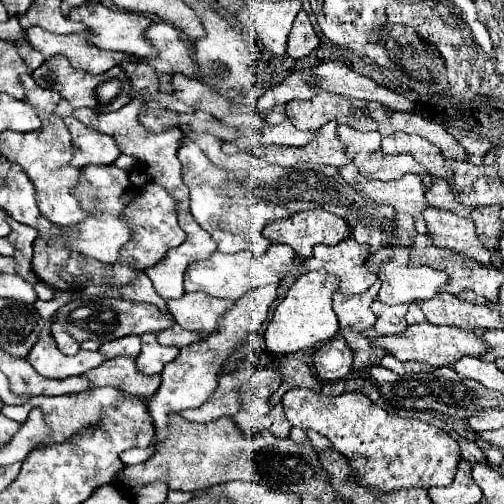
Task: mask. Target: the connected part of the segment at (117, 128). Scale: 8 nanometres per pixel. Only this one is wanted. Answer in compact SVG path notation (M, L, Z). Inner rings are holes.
M62 99L56 113L60 113L60 117L76 117L80 123L88 125L90 129L114 137L116 145L120 147L122 153L126 153L130 157L136 157L140 163L146 165L146 175L150 177L150 181L154 181L154 183L162 185L164 189L168 189L172 193L172 197L176 197L180 203L188 203L188 187L182 179L182 167L180 167L178 157L176 157L176 151L180 147L180 133L182 131L178 127L168 127L162 133L150 133L148 129L142 129L142 123L140 123L140 117L138 117L142 107L144 107L144 101L132 99L118 113L98 115L92 109L76 109L66 99Z

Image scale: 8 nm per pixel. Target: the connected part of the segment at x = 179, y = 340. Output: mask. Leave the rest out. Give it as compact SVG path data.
M178 323L172 327L172 329L164 329L158 333L158 341L160 345L174 345L174 347L186 347L186 345L192 345L192 343L198 343L202 341L204 335L198 333L198 331L188 331L188 329L182 329Z

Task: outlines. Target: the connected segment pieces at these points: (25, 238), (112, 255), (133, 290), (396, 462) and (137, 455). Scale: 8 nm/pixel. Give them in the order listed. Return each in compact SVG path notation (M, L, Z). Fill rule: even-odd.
M8 217L8 223L12 225L12 233L8 235L8 239L16 245L16 249L18 249L18 275L22 275L26 281L32 281L32 283L36 283L36 277L34 277L34 273L32 271L28 271L30 269L30 247L32 247L32 241L36 239L36 235L38 235L38 231L34 229L34 227L28 227L28 225L22 225L22 223L16 223L14 219L10 219Z
M88 165L82 167L82 175L80 175L80 187L76 185L74 193L80 195L80 203L86 209L92 209L92 217L88 217L86 223L80 225L72 225L72 227L62 227L66 235L70 235L68 241L68 249L78 251L86 257L94 257L102 263L118 263L118 255L120 249L132 239L134 229L132 225L124 219L124 207L134 199L134 187L128 181L128 173L118 169L116 165Z
M138 273L138 279L130 285L120 287L120 297L128 297L134 301L144 301L144 303L152 303L158 309L166 309L166 301L154 291L152 281L148 281L148 277L144 277L144 273Z
M292 389L282 397L282 405L286 411L288 421L294 427L302 429L312 429L320 435L324 435L330 443L332 449L342 453L352 469L352 481L366 487L366 489L376 489L380 493L390 493L390 491L400 491L400 489L412 489L412 487L446 487L452 483L456 475L456 465L460 461L460 449L458 443L442 429L428 425L420 419L404 419L394 413L388 413L386 409L378 407L372 403L364 393L352 391L352 393L342 393L342 395L324 395L316 393L312 389Z
M151 444L145 449L133 448L127 450L120 455L120 459L126 466L133 466L148 460L154 453L155 449L153 444Z

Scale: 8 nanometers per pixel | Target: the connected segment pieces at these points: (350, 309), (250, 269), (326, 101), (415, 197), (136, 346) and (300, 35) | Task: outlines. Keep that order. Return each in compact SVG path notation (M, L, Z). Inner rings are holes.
M378 279L370 289L358 295L344 295L344 293L334 293L334 311L340 321L340 329L352 325L354 329L372 329L376 323L376 315L372 313L370 305L378 297L382 281Z
M272 245L264 255L254 255L248 251L226 255L226 253L212 253L206 261L192 261L184 271L184 289L186 291L202 291L210 297L224 297L224 299L240 299L244 293L264 287L264 285L276 285L280 283L290 267L294 265L296 253L288 245Z
M318 93L310 101L290 101L286 115L298 129L320 129L328 121L352 125L360 131L376 131L378 123L366 117L364 109L342 95Z
M352 163L340 167L340 173L342 173L344 181L348 181L352 185L356 181L356 189L360 189L366 195L366 199L392 205L396 211L412 215L416 221L416 229L424 235L428 233L428 225L422 219L422 211L428 209L430 205L424 197L426 185L420 175L408 173L396 181L372 181L368 177L360 175Z
M126 335L126 337L120 337L120 339L114 339L114 341L108 341L100 347L102 353L106 353L108 359L112 357L118 357L118 355L128 355L128 357L136 357L142 349L142 341L138 335Z
M300 11L298 17L296 17L296 21L294 21L294 27L290 31L290 37L288 37L288 49L286 49L286 53L292 59L302 59L310 51L314 51L318 45L320 45L320 39L318 39L318 35L312 29L306 11Z

